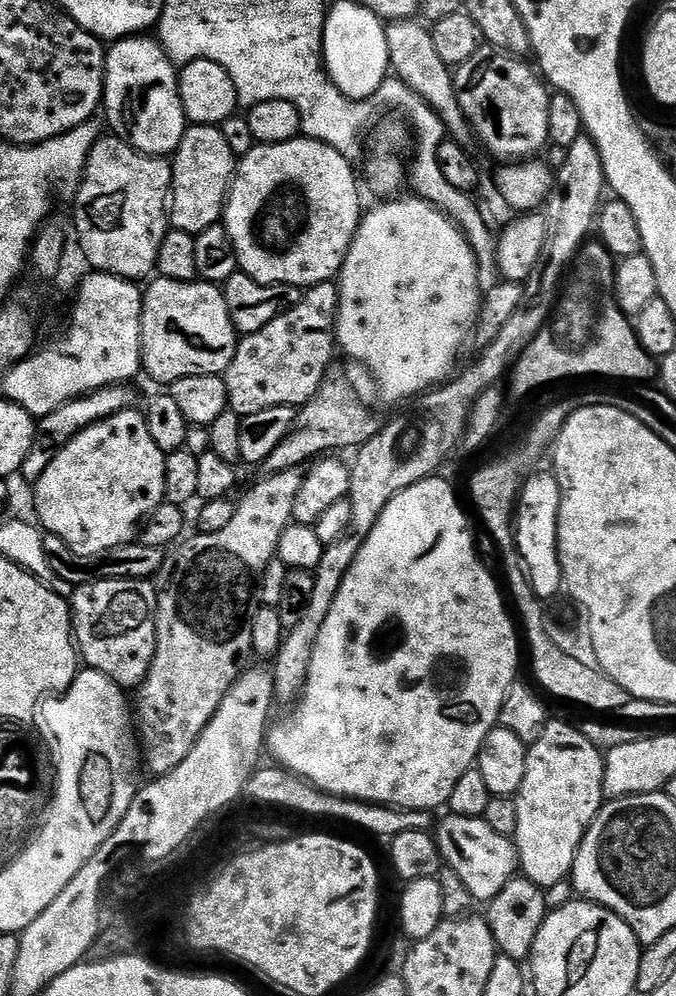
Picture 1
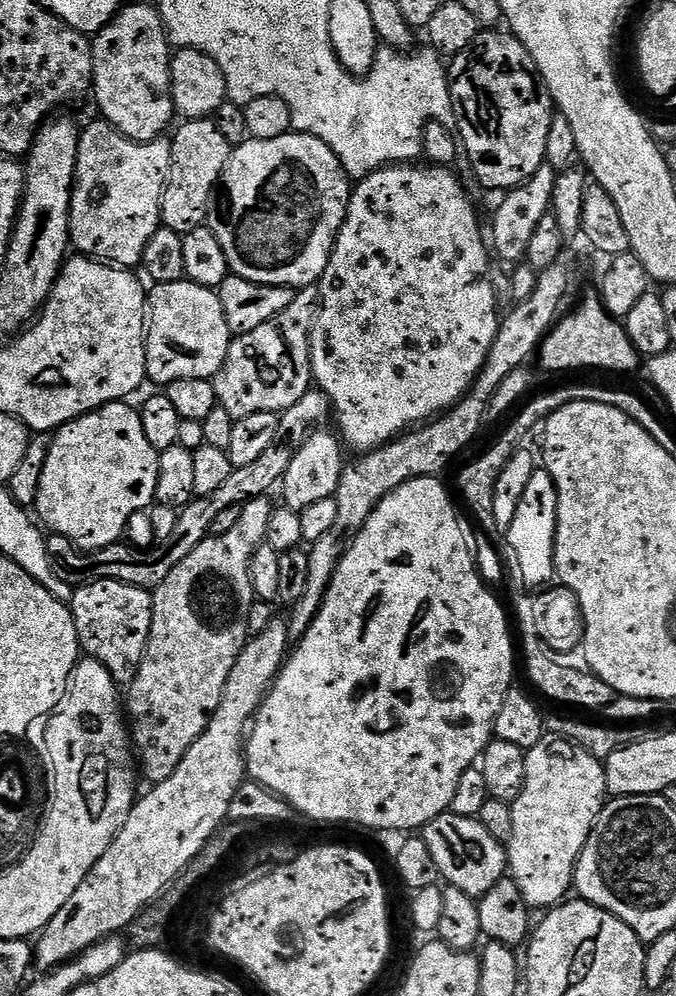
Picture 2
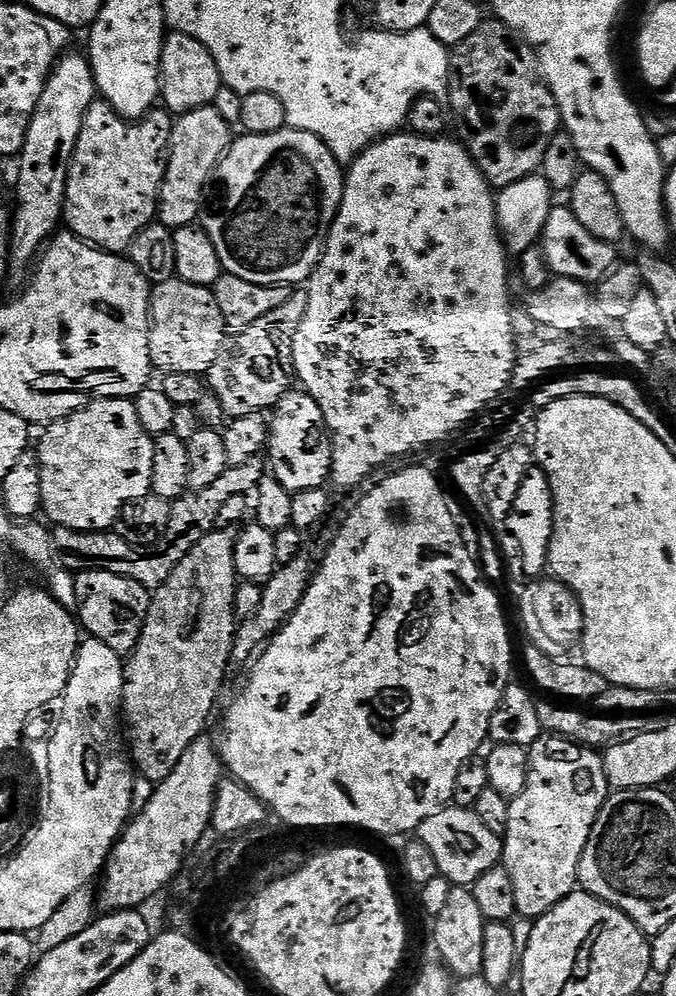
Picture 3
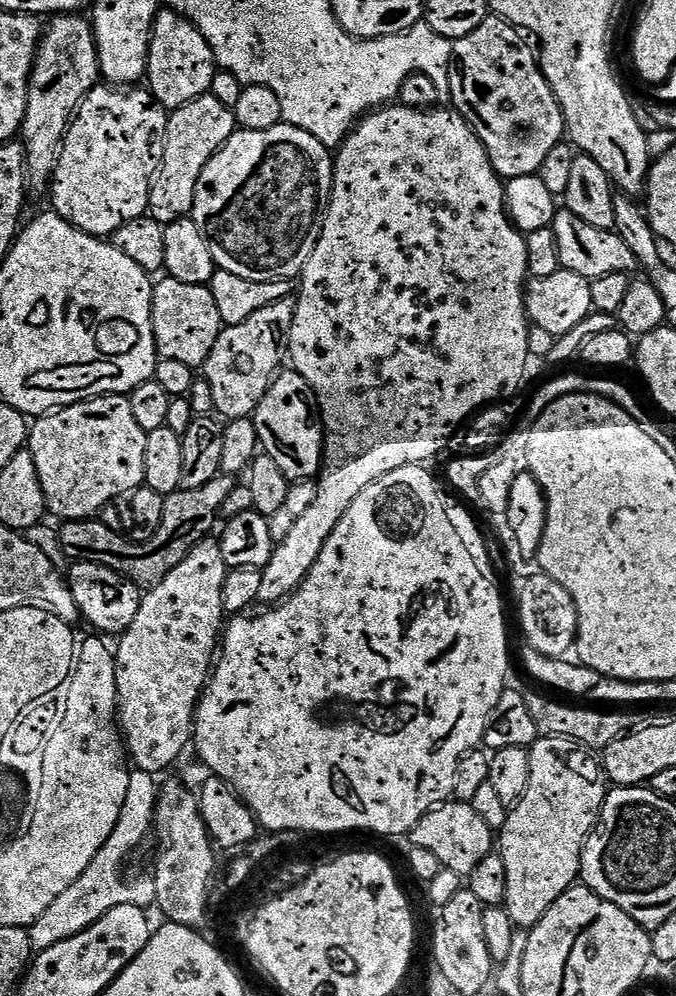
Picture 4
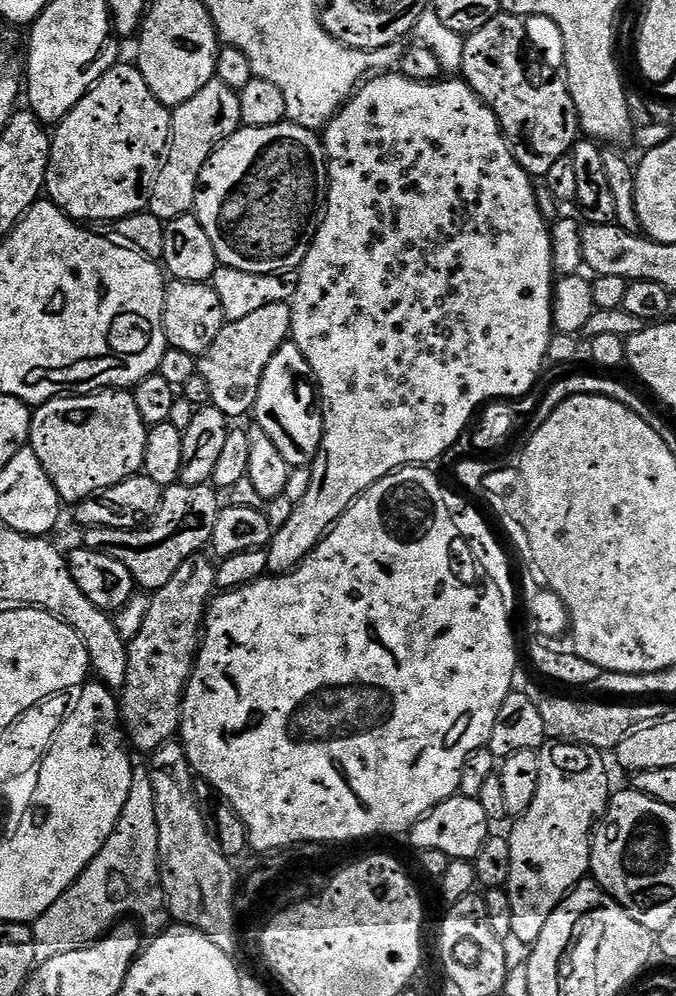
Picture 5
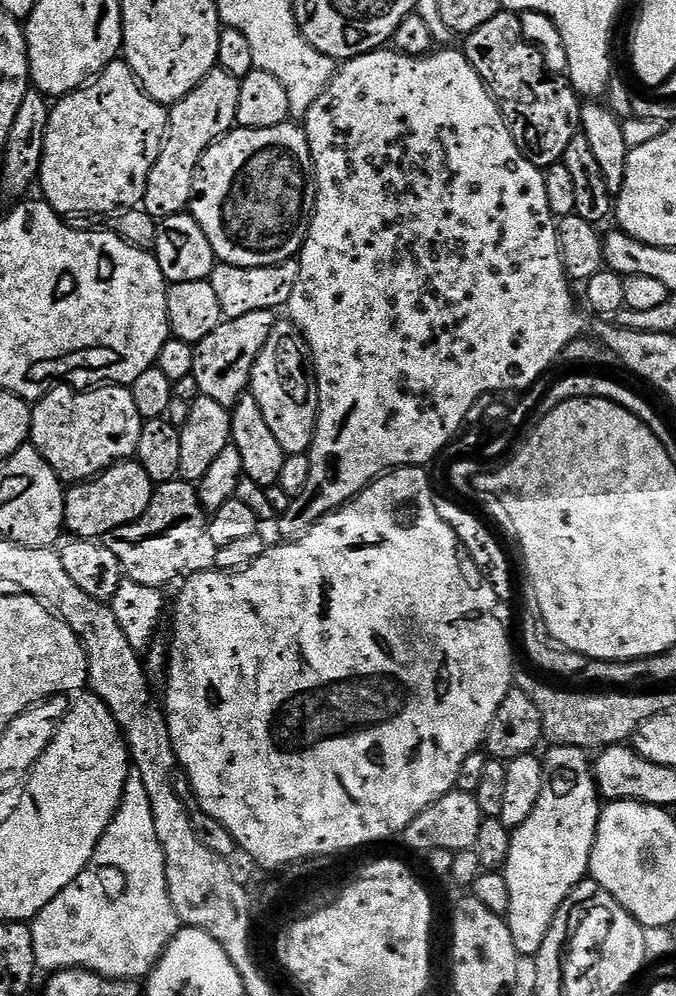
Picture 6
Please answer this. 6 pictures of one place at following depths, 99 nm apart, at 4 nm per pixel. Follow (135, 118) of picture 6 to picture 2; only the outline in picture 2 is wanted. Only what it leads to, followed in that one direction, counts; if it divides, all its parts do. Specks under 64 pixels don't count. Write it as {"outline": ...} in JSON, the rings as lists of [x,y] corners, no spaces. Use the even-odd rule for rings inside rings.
{"outline":[[[96,118],[93,124],[84,124],[78,142],[76,180],[72,183],[70,206],[70,244],[77,253],[91,259],[107,262],[125,270],[132,270],[143,261],[144,251],[162,226],[160,207],[164,201],[164,187],[168,185],[168,172],[172,168],[171,139],[161,138],[139,144],[126,138],[113,124]]]}

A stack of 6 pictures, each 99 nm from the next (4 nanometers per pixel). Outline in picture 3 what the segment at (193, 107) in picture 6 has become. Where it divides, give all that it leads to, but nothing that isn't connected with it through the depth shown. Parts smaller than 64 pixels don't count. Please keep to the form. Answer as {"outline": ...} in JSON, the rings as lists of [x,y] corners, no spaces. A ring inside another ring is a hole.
{"outline":[[[211,106],[183,113],[173,123],[172,137],[168,143],[168,154],[164,170],[164,181],[160,187],[158,220],[173,230],[197,223],[200,206],[204,198],[204,187],[212,178],[212,171],[234,139],[234,128]]]}

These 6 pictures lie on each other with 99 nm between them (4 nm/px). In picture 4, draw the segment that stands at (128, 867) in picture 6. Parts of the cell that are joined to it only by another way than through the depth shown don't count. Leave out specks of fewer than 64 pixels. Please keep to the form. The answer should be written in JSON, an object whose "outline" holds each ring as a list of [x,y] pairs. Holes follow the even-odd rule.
{"outline":[[[139,770],[132,772],[130,786],[127,787],[126,802],[122,814],[110,838],[98,852],[90,866],[66,891],[45,910],[30,926],[32,946],[37,953],[45,952],[50,946],[94,926],[102,914],[114,910],[119,904],[133,904],[147,909],[156,903],[156,881],[124,880],[124,863],[132,856],[132,851],[153,831],[156,819],[156,800],[160,797],[157,777]]]}

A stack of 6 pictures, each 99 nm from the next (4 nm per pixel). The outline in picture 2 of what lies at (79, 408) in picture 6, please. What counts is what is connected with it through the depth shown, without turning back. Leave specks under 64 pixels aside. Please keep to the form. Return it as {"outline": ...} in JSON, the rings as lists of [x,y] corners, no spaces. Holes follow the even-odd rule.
{"outline":[[[128,402],[103,404],[101,408],[96,408],[92,412],[88,412],[85,416],[79,416],[77,420],[72,420],[69,424],[63,424],[61,428],[56,429],[52,436],[52,445],[46,454],[46,466],[42,470],[42,482],[38,486],[38,494],[36,495],[36,503],[34,505],[35,515],[38,517],[39,523],[49,533],[61,536],[62,538],[70,538],[70,542],[74,542],[74,546],[85,548],[88,552],[93,552],[99,548],[105,548],[117,543],[125,535],[132,515],[138,510],[150,507],[156,498],[160,453],[156,451],[154,446],[150,446],[150,442],[146,439],[146,434],[142,430],[140,413],[135,407],[131,408],[130,405],[131,403]]]}

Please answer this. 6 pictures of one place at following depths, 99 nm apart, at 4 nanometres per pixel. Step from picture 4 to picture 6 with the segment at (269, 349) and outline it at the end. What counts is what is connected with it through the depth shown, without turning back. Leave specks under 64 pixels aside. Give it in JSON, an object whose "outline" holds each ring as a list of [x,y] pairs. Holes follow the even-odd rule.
{"outline":[[[258,310],[254,314],[242,314],[242,318],[224,320],[214,330],[214,334],[206,334],[200,344],[195,345],[194,370],[191,379],[196,380],[199,395],[214,398],[218,406],[231,409],[240,397],[249,391],[252,382],[252,371],[256,365],[262,346],[266,346],[266,338],[270,338],[270,330],[278,323],[275,311]]]}

